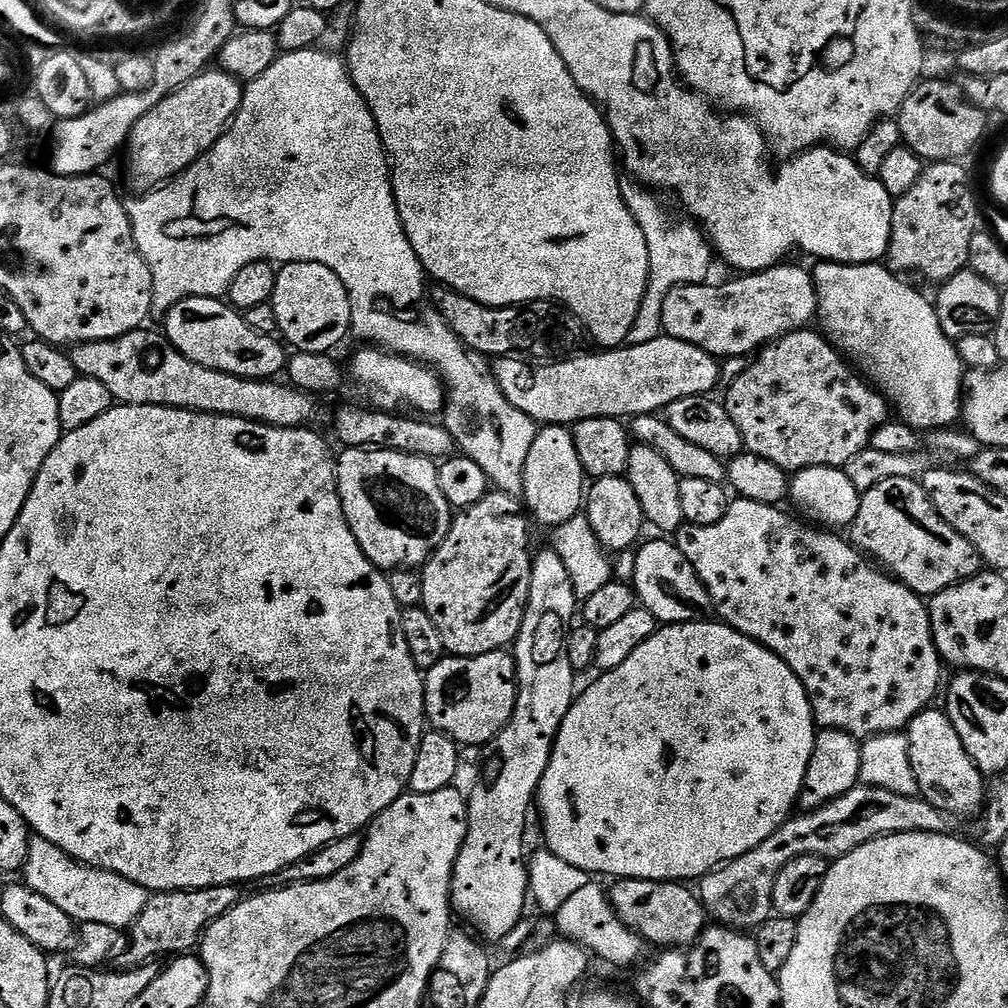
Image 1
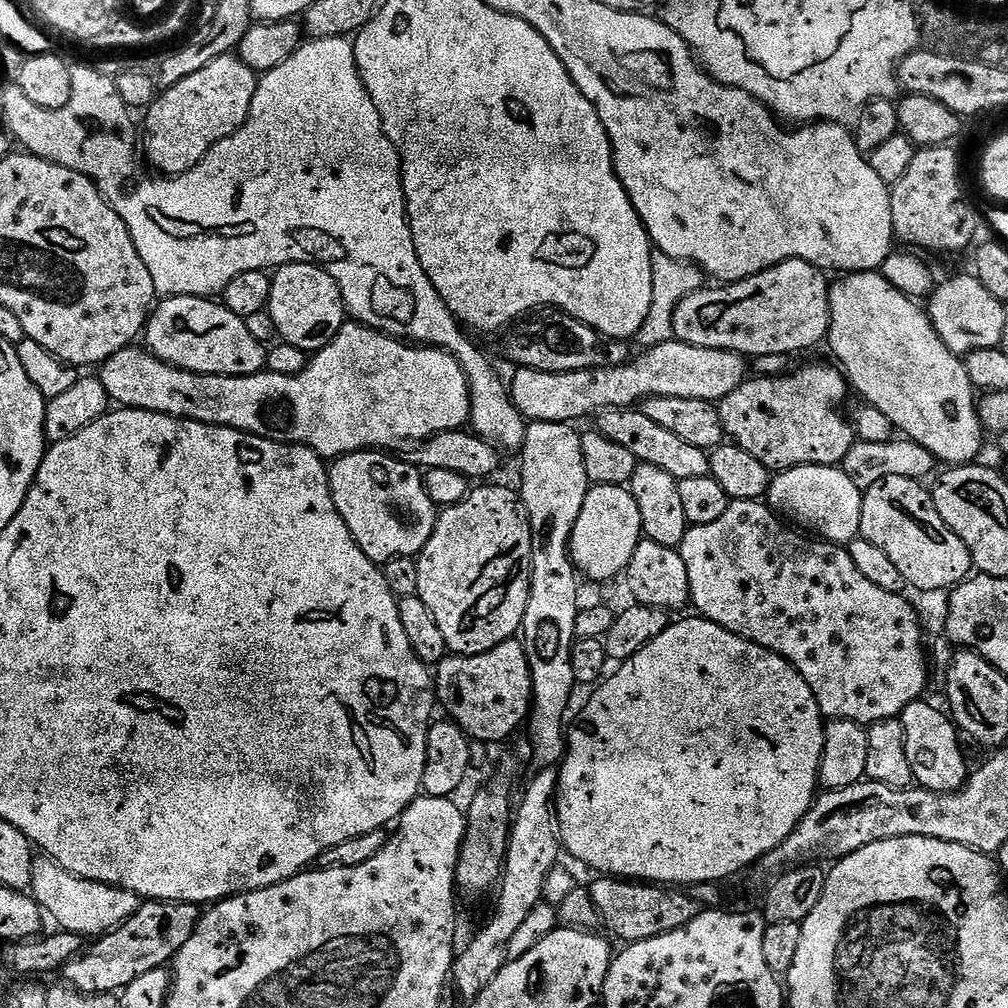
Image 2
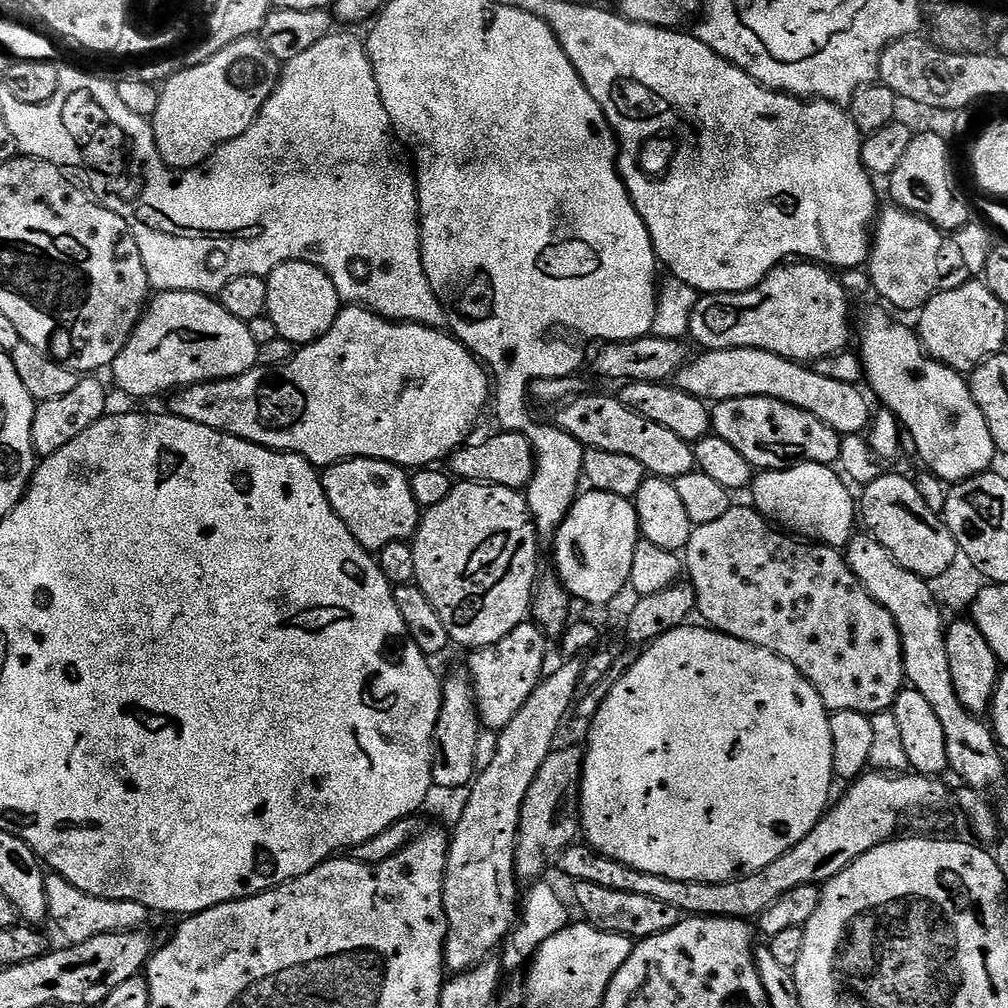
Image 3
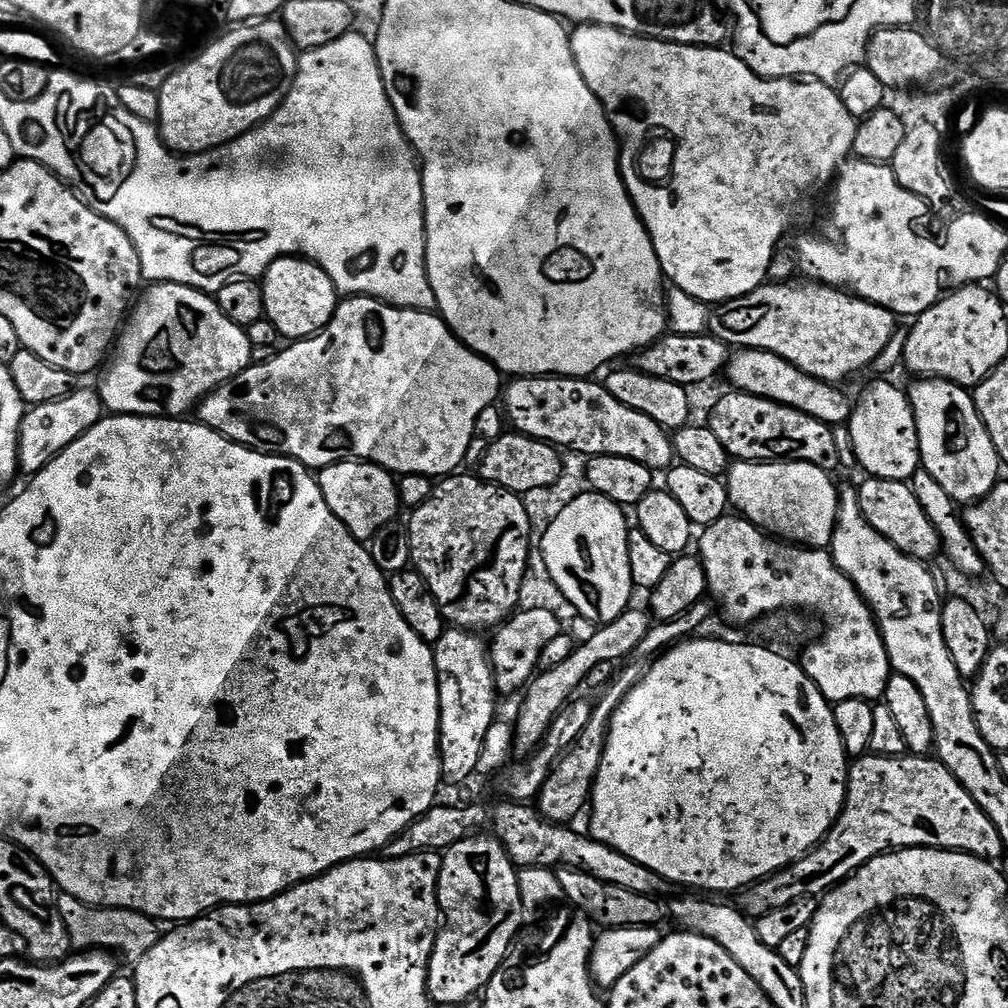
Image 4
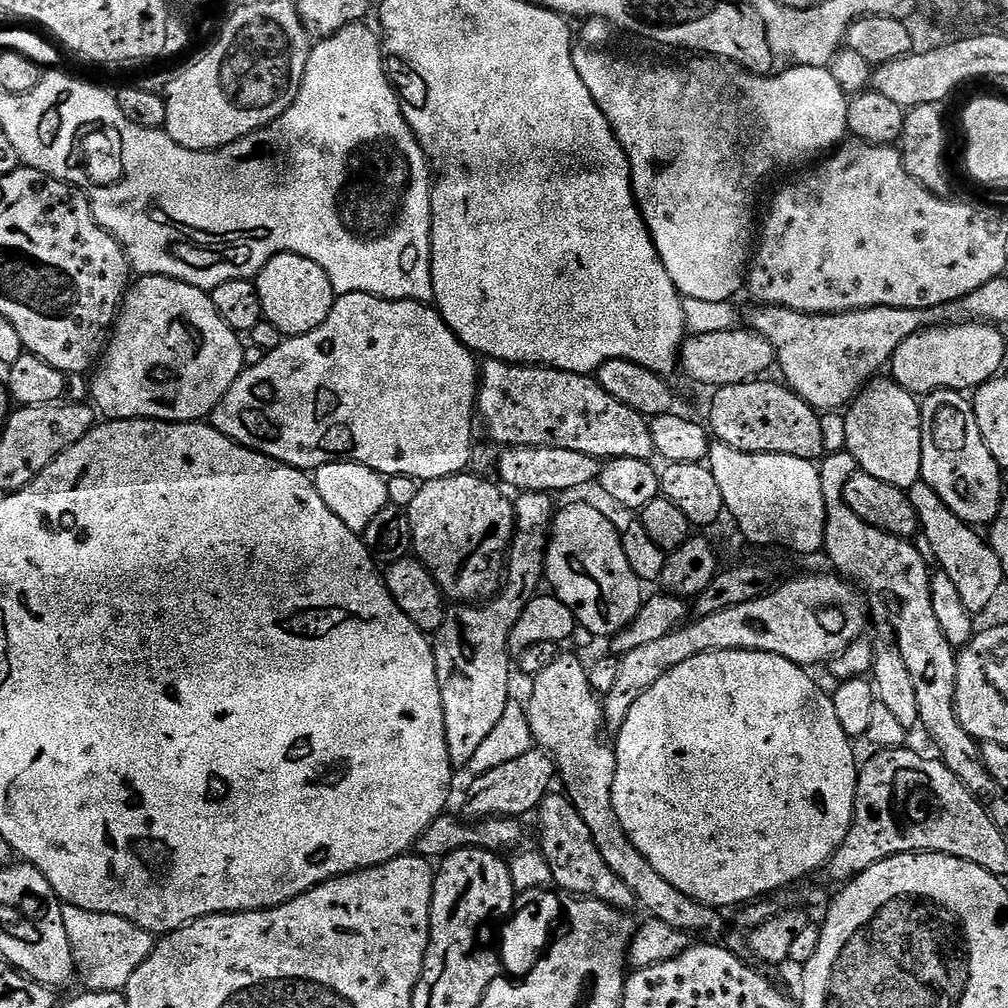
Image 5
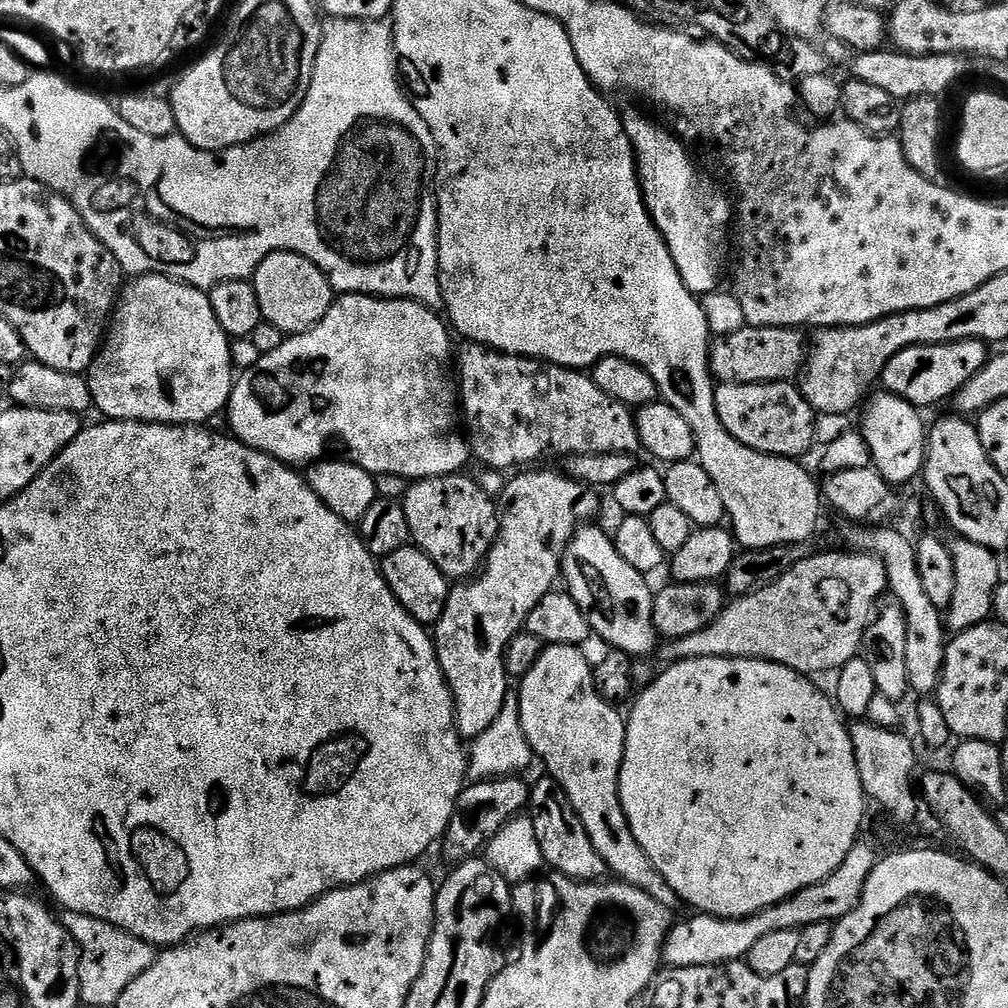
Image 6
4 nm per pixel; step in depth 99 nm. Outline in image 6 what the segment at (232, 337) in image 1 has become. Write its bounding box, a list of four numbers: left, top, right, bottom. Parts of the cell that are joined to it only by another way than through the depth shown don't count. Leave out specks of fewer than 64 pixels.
[86,276,234,426]

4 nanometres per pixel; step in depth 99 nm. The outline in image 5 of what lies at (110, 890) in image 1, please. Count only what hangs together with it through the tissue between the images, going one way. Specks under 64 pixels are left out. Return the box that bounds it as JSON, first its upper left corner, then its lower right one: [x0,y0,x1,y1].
[62,904,158,992]

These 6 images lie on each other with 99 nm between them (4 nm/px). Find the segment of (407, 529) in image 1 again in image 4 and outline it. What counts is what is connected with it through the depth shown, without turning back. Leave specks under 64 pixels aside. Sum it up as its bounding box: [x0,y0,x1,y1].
[319,458,401,541]

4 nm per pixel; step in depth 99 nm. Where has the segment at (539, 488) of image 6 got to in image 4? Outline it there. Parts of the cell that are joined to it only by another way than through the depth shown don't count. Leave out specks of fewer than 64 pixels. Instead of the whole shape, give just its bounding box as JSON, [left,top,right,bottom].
[434,626,498,784]

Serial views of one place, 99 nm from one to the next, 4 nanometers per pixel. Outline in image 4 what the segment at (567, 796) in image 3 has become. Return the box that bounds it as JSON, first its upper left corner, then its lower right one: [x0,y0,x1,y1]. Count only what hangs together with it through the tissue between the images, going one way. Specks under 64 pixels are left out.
[538,662,642,826]

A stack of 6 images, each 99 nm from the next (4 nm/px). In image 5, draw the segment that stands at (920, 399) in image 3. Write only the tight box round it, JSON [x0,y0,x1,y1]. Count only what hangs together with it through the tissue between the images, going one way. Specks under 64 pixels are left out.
[920,392,1006,526]

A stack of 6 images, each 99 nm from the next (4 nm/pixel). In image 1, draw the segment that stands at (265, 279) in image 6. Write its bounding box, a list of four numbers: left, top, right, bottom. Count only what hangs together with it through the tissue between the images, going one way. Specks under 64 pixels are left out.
[271,262,352,353]

